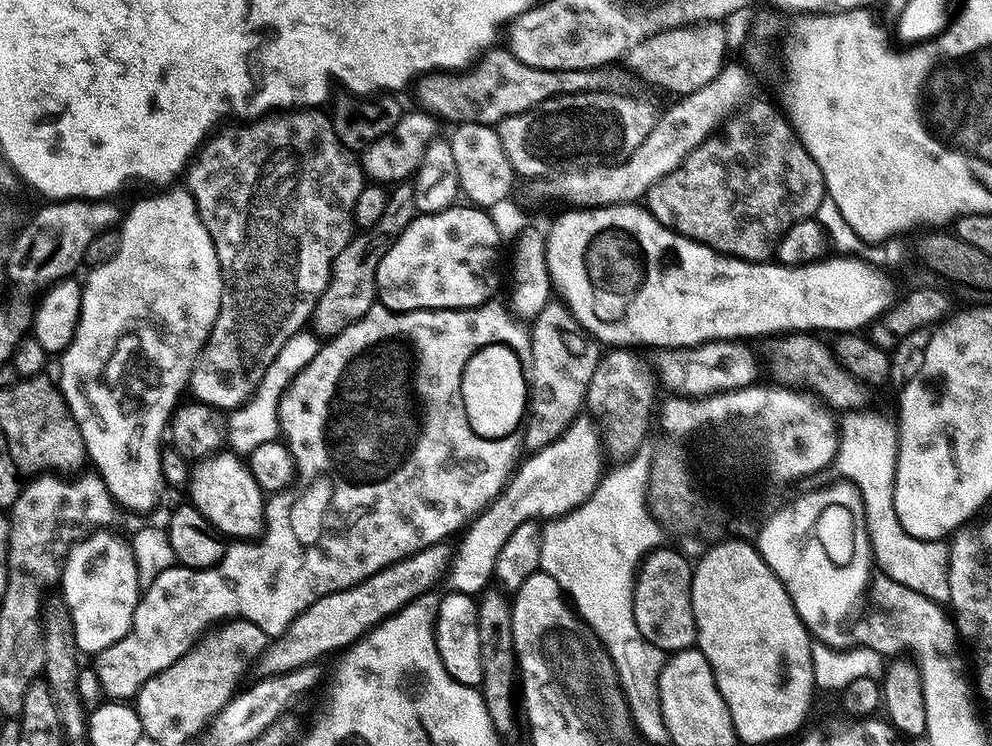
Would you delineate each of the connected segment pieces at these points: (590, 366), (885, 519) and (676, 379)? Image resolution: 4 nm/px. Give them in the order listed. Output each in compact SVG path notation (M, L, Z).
M549 302L544 306L531 325L530 335L532 337L532 358L526 368L530 395L523 447L529 453L533 453L560 439L565 430L576 421L576 417L581 415L582 409L585 407L586 390L590 386L590 378L594 378L594 370L600 361L602 348L580 327L572 311L563 302Z
M880 412L843 413L839 421L839 444L834 468L860 491L864 502L864 517L868 519L868 537L876 566L891 580L914 590L944 606L950 601L950 578L948 577L949 545L944 540L914 538L902 530L898 514L894 510L894 482L896 481L896 441L898 424L895 419Z
M710 340L706 344L695 344L693 348L662 348L662 349L659 349L659 351L655 353L655 356L656 356L656 364L654 363L655 379L659 381L659 383L663 385L663 387L665 384L665 386L669 388L668 390L669 393L682 396L682 397L691 397L691 398L709 397L715 393L738 391L740 388L750 387L752 385L755 385L758 380L758 378L756 378L756 360L758 364L758 358L757 358L757 355L755 358L751 350L748 349L747 346L744 344L747 344L747 343L733 342L731 340Z

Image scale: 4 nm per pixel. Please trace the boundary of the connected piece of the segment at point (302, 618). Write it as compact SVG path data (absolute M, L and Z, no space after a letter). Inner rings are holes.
M451 543L432 544L429 548L423 548L412 556L394 562L388 568L378 570L378 574L346 590L338 590L334 594L318 598L318 602L302 610L302 614L298 614L298 618L290 622L288 629L269 643L256 661L255 671L260 671L261 677L281 676L295 668L316 664L323 656L331 657L350 647L370 629L378 627L385 618L403 610L411 600L418 600L420 596L433 591L437 587L435 584L445 579L452 566L453 555Z

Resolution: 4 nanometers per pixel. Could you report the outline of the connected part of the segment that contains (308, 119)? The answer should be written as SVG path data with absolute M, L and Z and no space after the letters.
M315 107L303 110L277 110L259 118L249 119L247 122L232 122L224 127L221 127L215 134L209 135L208 139L200 145L194 159L186 169L188 193L196 200L196 208L200 211L202 222L214 242L214 250L218 254L220 263L220 273L224 279L218 318L210 330L208 341L204 343L204 348L200 351L200 357L196 359L196 364L192 367L190 392L196 395L193 397L201 404L209 404L211 408L231 410L240 407L251 398L257 386L262 382L270 362L278 358L278 350L282 350L282 346L286 346L286 342L290 342L290 338L294 338L294 334L302 331L311 321L312 311L322 290L326 290L326 286L332 280L334 258L342 254L342 250L350 243L354 235L352 222L354 202L358 202L358 194L362 194L366 186L366 177L357 153L349 150L342 143L334 130L331 119L327 115L323 116Z

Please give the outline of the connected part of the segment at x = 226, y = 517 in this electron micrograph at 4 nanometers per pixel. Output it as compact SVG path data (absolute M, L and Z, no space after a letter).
M231 450L213 452L212 455L195 461L191 468L192 477L188 480L188 492L192 495L189 496L190 502L221 534L248 542L263 533L266 494L260 489L258 482L254 482L254 474L250 474L247 463L237 453Z

